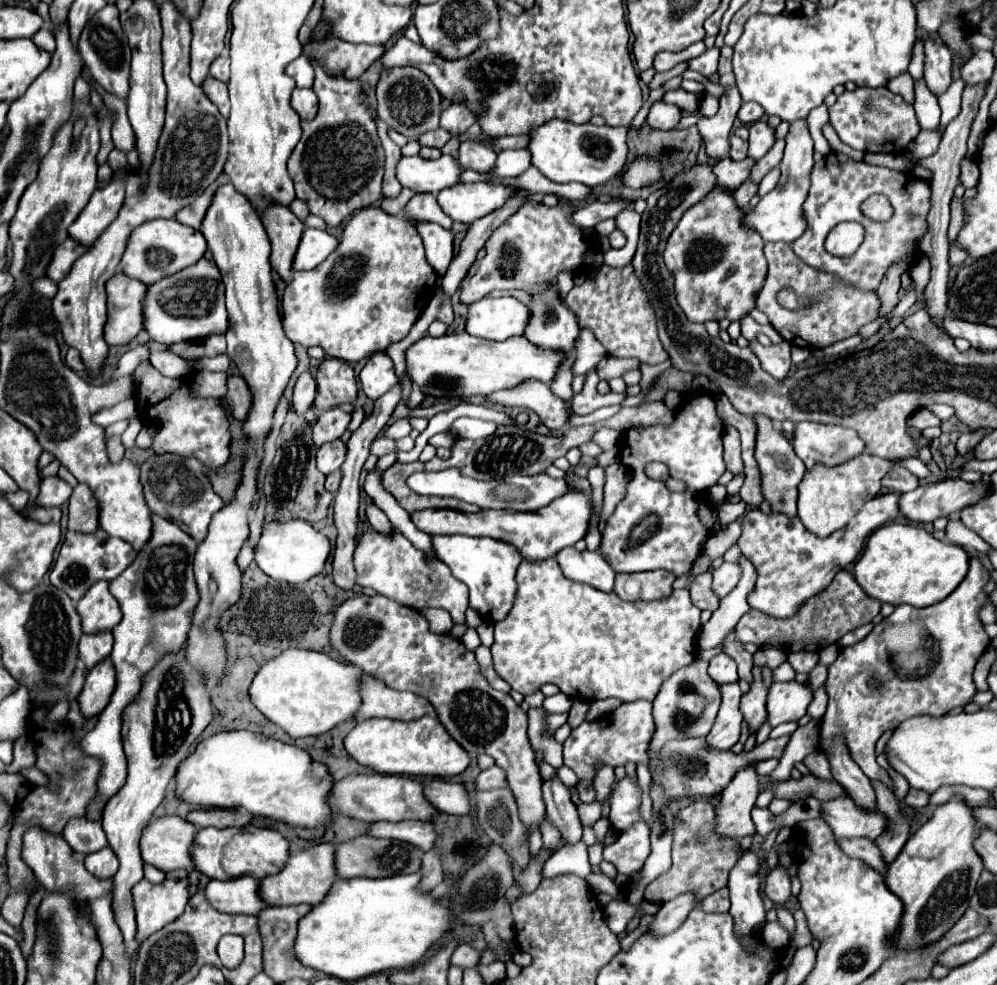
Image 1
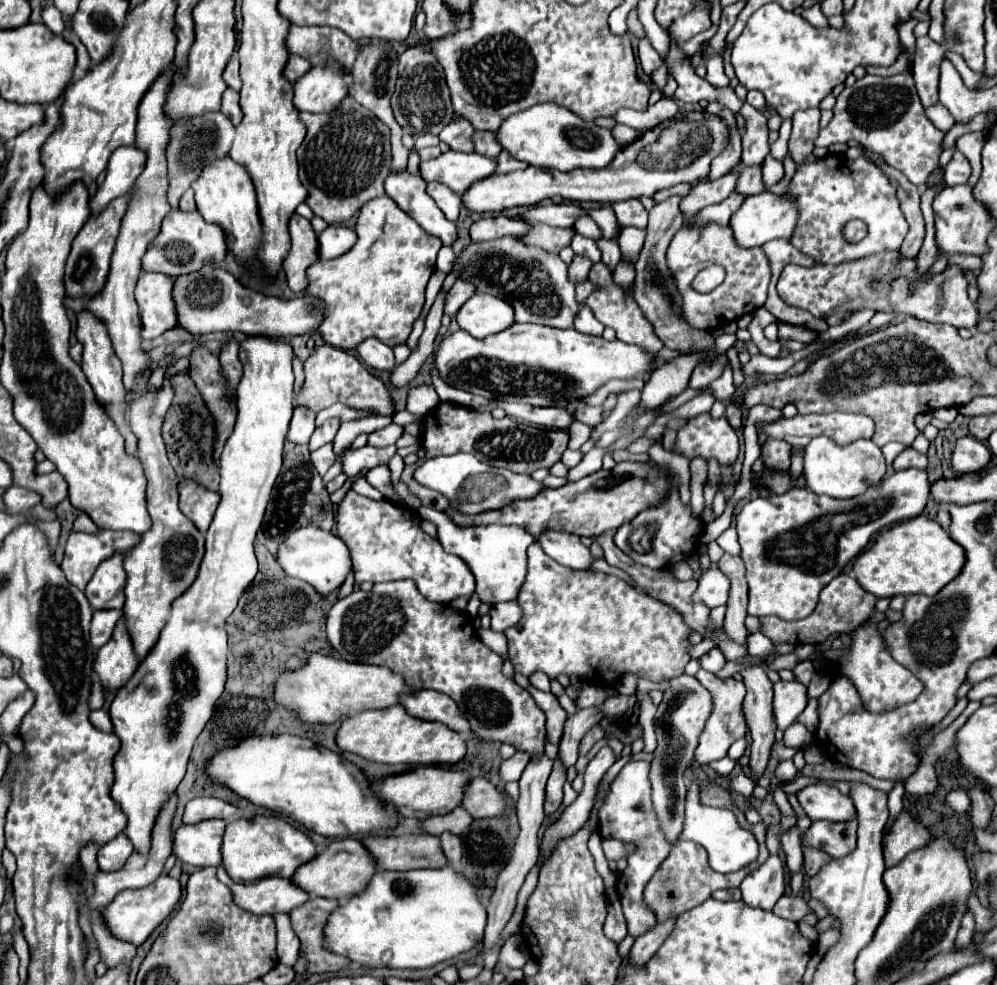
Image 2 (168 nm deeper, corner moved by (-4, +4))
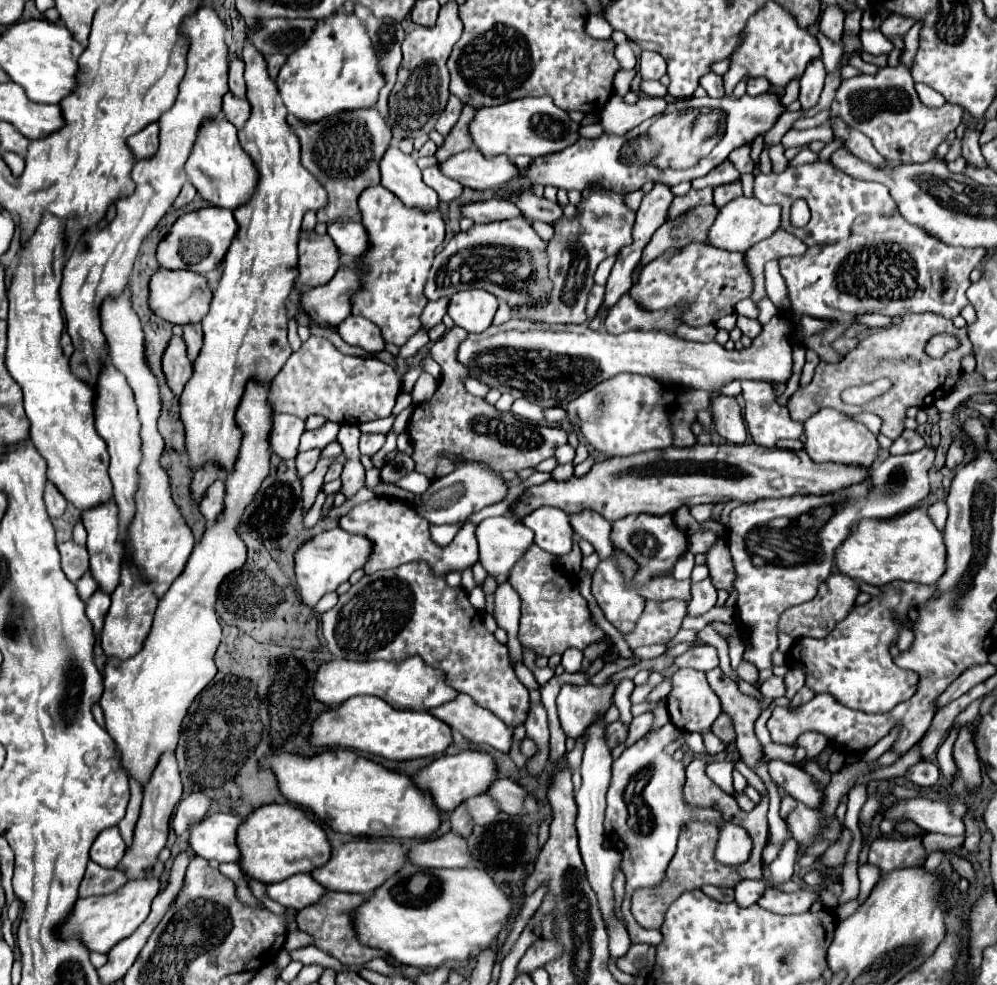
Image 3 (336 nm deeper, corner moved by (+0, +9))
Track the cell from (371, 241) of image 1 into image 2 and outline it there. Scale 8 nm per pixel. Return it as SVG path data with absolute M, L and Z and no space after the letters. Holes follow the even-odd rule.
M390 197L372 199L360 209L358 221L356 221L356 245L330 261L316 261L306 271L308 285L302 291L302 295L320 299L324 303L324 319L318 325L316 333L322 337L324 343L334 345L338 349L354 351L358 343L364 339L376 337L388 347L394 347L398 343L404 343L412 331L412 323L422 311L424 305L424 291L430 275L436 271L436 255L442 247L440 239L434 239L428 235L410 215L406 215Z

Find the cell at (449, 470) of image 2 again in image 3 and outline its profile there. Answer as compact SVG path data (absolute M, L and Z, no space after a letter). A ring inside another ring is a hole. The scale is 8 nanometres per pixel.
M448 456L452 462L456 462L456 470L438 478L430 484L430 488L420 496L422 504L414 506L414 510L426 518L430 524L456 524L466 520L472 512L482 510L484 506L490 506L494 502L500 502L506 496L506 482L498 478L488 466L480 466L478 462L458 462L456 456Z

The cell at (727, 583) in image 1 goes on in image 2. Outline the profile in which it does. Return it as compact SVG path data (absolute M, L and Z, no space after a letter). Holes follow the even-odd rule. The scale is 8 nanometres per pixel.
M710 567L698 581L698 589L694 593L694 599L706 603L708 607L718 607L728 603L730 593L730 581L718 567Z

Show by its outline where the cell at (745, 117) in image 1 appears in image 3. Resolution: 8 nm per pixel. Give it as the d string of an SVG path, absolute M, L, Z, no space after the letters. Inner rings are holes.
M750 78L748 82L748 94L750 96L758 96L758 94L764 94L770 90L770 82L766 78Z

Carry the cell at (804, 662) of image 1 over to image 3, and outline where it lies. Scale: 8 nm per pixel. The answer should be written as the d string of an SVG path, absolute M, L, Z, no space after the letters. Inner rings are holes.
M790 668L788 674L784 676L784 684L786 684L786 698L790 700L804 686L804 672L800 668Z

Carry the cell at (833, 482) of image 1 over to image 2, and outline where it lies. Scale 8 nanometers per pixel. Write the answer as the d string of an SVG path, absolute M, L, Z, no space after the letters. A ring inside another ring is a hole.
M816 437L806 445L804 453L804 487L814 495L828 495L834 499L854 499L876 487L886 473L882 451L870 439L858 439L846 447L834 445L832 439Z

